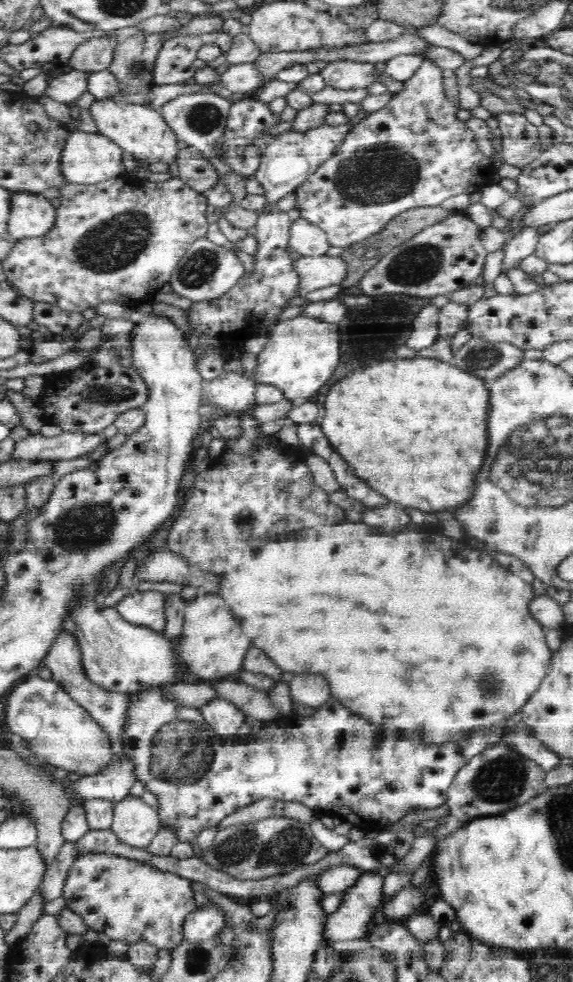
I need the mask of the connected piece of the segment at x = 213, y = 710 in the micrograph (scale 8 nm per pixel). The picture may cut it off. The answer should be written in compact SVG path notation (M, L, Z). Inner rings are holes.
M214 699L200 708L205 722L214 735L236 738L239 728L245 723L245 714L226 699Z

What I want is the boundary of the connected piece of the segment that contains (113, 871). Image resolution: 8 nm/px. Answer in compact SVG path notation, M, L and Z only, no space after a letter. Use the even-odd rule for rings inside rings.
M82 853L66 876L62 896L67 908L82 916L89 928L104 932L111 940L124 940L128 945L146 941L159 949L172 950L185 939L182 932L184 919L197 908L194 893L191 881L177 874L112 854Z

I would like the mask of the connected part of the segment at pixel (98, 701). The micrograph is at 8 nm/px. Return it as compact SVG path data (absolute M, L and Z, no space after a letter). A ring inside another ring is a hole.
M63 630L58 634L57 639L52 643L48 654L43 658L42 666L51 670L53 679L76 701L82 708L105 728L105 732L111 737L113 749L118 750L123 747L122 734L124 734L124 724L128 718L129 700L134 694L120 692L109 692L99 688L97 684L90 683L85 678L85 672L81 666L81 652L77 638L70 631Z

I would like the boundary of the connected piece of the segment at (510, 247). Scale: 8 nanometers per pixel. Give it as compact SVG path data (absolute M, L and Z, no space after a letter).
M523 227L522 229L512 232L513 238L506 240L504 243L504 259L502 262L502 273L508 275L512 270L518 269L521 263L531 255L535 255L536 246L538 245L541 235L537 227Z

